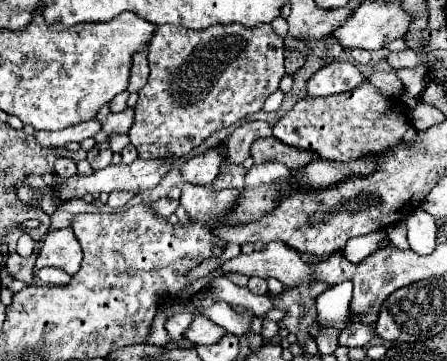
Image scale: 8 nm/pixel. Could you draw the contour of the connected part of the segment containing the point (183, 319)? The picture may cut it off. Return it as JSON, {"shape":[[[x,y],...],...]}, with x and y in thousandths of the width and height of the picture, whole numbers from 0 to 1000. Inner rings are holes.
{"shape":[[[400,867],[400,873],[378,878],[374,895],[369,895],[369,911],[383,934],[383,950],[396,950],[396,945],[414,939],[414,922],[418,922],[427,895],[432,895],[432,867]]]}

